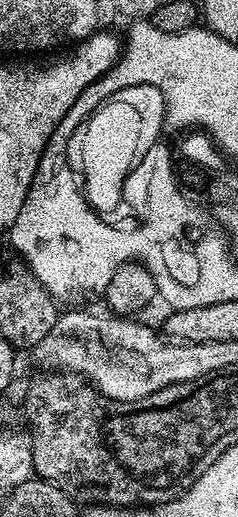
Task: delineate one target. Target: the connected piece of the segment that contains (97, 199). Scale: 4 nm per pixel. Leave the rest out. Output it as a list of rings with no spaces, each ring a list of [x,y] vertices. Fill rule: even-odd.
[[[116,91],[108,92],[106,101],[96,101],[94,108],[83,114],[70,136],[66,137],[65,156],[67,166],[75,172],[75,180],[80,183],[88,199],[102,211],[102,217],[108,219],[108,211],[115,214],[123,208],[122,188],[126,177],[138,166],[136,155],[142,143],[142,117],[132,103],[116,99]],[[118,153],[118,159],[114,157]],[[118,165],[118,169],[114,167]]]

